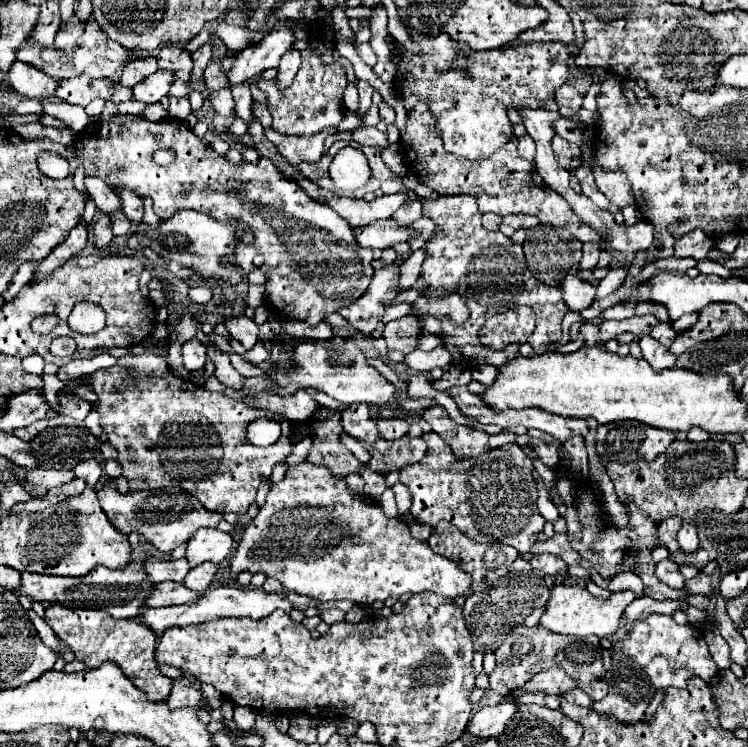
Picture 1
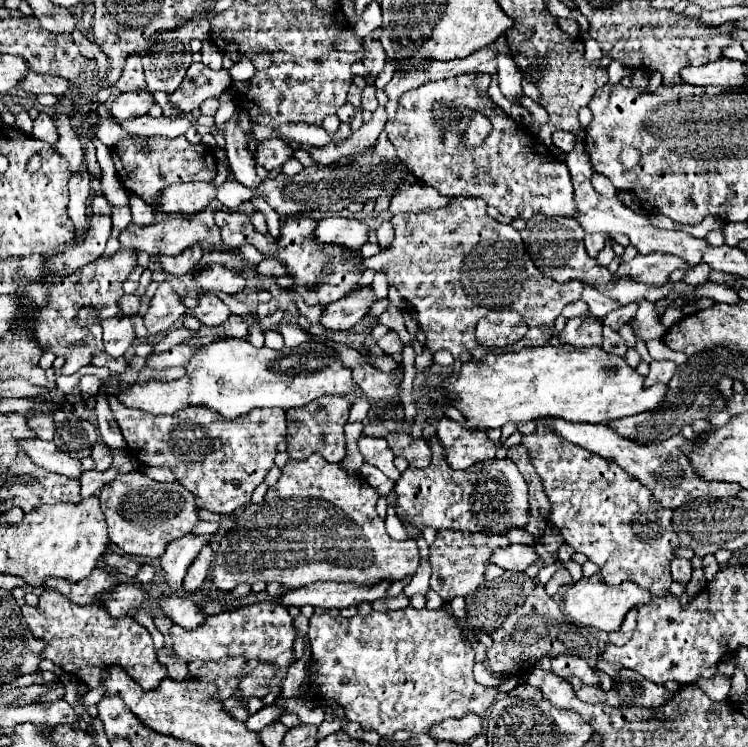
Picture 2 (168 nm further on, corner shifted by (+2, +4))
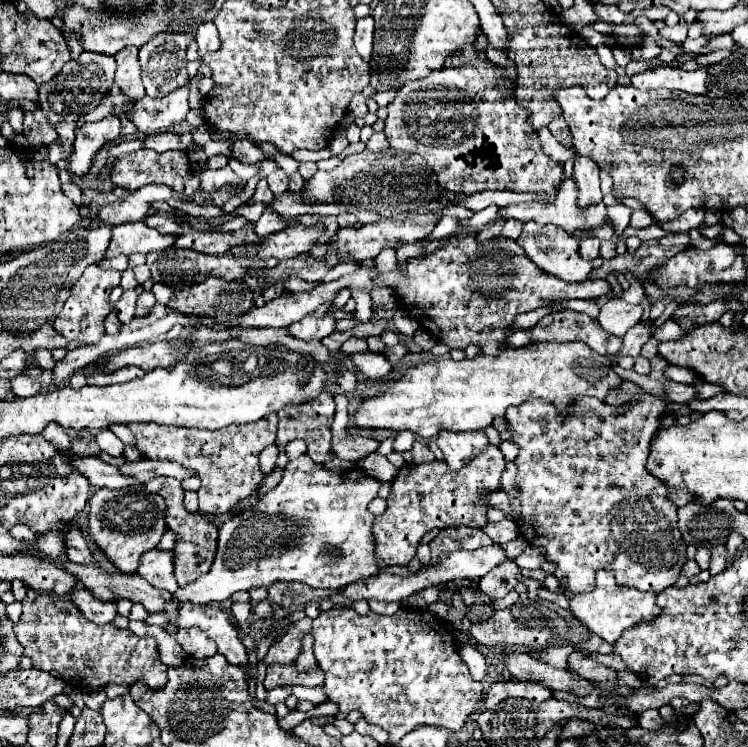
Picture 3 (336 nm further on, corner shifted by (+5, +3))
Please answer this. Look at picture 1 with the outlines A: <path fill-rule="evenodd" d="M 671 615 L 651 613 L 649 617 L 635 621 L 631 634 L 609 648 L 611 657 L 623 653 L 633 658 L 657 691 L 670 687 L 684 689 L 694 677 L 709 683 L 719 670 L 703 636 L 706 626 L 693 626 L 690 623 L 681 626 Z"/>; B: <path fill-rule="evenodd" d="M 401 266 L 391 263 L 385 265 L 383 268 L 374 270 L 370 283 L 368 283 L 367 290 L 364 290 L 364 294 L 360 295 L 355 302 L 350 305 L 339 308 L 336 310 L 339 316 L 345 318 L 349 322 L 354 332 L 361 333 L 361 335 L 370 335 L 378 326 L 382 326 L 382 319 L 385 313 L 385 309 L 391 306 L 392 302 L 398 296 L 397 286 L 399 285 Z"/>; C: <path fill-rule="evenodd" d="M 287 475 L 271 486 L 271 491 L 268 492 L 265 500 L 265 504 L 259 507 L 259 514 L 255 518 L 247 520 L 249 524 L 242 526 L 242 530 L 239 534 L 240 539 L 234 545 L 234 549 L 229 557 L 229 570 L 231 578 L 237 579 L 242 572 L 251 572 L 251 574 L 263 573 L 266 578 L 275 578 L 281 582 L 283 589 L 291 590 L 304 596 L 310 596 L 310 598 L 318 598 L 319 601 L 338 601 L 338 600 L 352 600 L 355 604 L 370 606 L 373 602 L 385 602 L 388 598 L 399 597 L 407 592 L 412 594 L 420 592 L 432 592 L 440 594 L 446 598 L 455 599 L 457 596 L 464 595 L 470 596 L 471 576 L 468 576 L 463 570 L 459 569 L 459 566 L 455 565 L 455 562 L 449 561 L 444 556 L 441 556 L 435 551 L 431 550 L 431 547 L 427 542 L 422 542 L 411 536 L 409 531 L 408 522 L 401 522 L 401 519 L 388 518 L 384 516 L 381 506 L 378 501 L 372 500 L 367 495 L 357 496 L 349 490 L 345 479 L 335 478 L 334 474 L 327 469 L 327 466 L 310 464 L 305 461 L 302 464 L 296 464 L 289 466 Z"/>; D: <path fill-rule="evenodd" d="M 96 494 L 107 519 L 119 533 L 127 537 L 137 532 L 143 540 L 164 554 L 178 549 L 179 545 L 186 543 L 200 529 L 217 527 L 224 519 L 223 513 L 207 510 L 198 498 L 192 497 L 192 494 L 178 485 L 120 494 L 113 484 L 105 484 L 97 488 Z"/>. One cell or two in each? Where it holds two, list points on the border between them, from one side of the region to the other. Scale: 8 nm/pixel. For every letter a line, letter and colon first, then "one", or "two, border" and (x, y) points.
A: one
B: one
C: one
D: one

